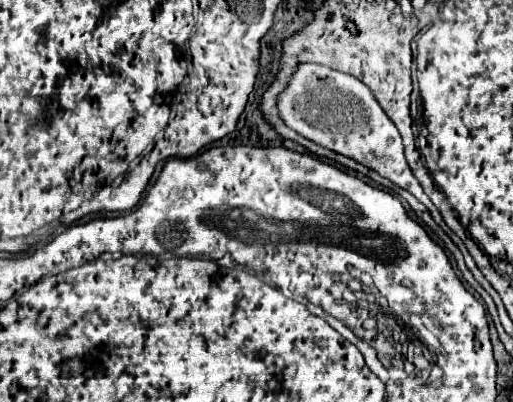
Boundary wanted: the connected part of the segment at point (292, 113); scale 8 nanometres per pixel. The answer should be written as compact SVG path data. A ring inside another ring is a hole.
M299 63L297 71L289 77L285 89L277 97L277 109L279 109L281 121L289 129L297 131L299 135L331 151L337 151L345 157L359 161L361 165L377 171L381 177L387 177L401 189L415 195L429 209L437 225L441 225L443 229L447 227L441 213L431 203L431 199L423 193L419 181L413 177L407 165L397 127L379 107L373 93L359 79L323 65ZM339 129L349 129L349 131L339 131Z

